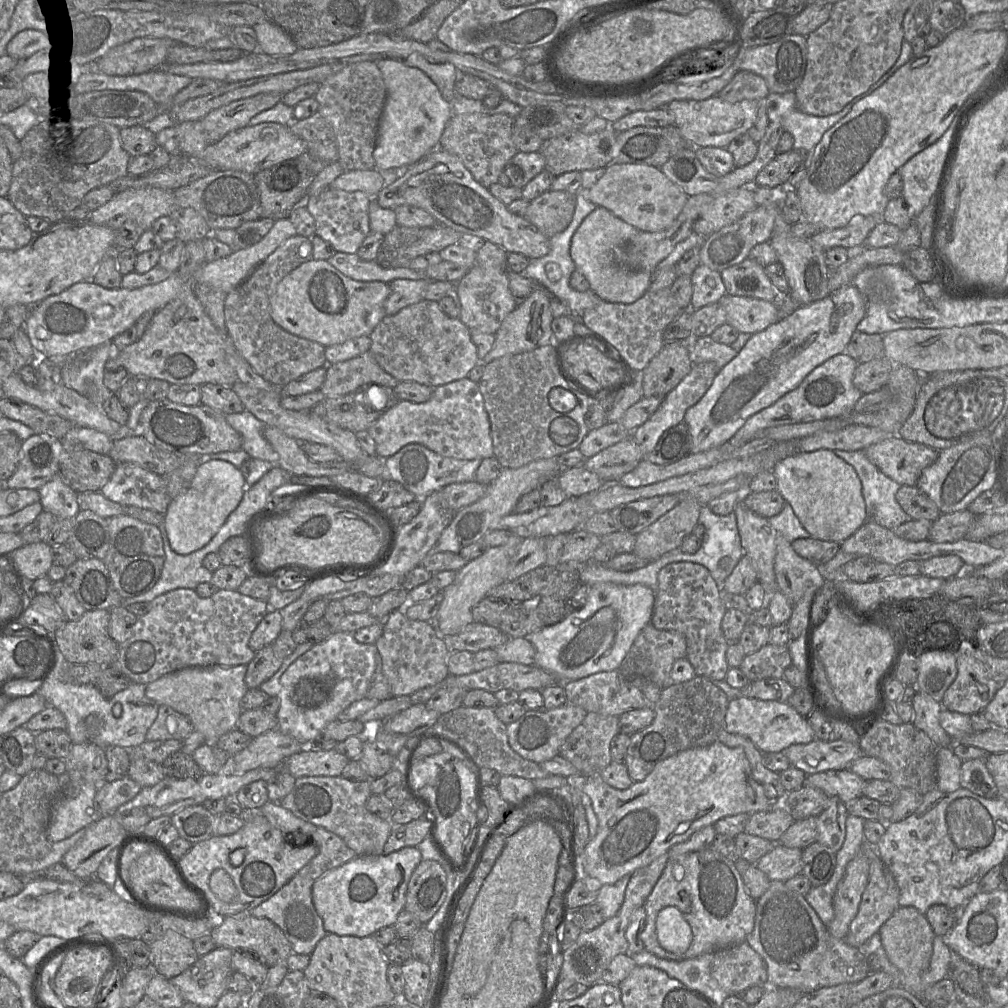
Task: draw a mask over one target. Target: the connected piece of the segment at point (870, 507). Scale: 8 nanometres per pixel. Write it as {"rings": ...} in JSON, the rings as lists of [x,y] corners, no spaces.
{"rings":[[[832,451],[850,464],[859,476],[866,505],[866,522],[894,530],[911,520],[896,500],[901,485],[879,470],[864,451]]]}

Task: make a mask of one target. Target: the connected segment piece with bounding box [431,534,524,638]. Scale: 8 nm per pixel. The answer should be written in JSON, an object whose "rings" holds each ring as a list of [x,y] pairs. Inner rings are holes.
{"rings":[[[513,534],[504,545],[487,548],[482,555],[468,561],[456,571],[454,581],[442,590],[443,600],[437,614],[431,620],[434,628],[443,638],[458,633],[463,627],[474,622],[472,616],[473,607],[489,590],[507,581],[508,566],[523,539]]]}

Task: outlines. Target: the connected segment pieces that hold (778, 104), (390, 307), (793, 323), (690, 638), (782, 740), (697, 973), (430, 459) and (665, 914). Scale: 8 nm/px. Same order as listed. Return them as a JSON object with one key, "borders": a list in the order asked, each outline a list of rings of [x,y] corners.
{"borders":[[[[904,39],[902,41],[900,55],[894,65],[884,75],[882,75],[882,77],[876,83],[871,85],[867,91],[852,99],[848,104],[844,106],[844,108],[840,112],[832,114],[830,116],[814,116],[801,112],[797,107],[796,96],[795,92],[793,91],[786,92],[783,94],[769,93],[764,99],[769,122],[780,123],[784,131],[789,132],[793,136],[793,149],[804,151],[806,154],[809,154],[814,149],[814,147],[820,142],[823,134],[834,124],[840,121],[844,116],[846,116],[852,109],[852,106],[854,104],[856,104],[858,101],[865,98],[874,90],[876,90],[879,86],[881,86],[888,78],[890,78],[901,66],[907,63],[913,56],[914,55],[911,43]]],[[[427,278],[420,280],[395,279],[389,283],[390,293],[384,302],[386,316],[391,316],[405,307],[424,300],[424,294],[430,281]]],[[[849,284],[819,301],[797,307],[790,315],[751,335],[738,354],[720,369],[703,397],[687,409],[684,422],[691,436],[690,453],[725,444],[749,417],[796,389],[816,367],[844,353],[865,313],[860,291]]],[[[677,562],[660,570],[651,623],[659,630],[677,631],[684,635],[686,657],[697,676],[709,680],[726,678],[730,669],[726,660],[729,643],[722,631],[722,620],[726,612],[727,608],[721,600],[718,585],[703,565]]],[[[739,697],[730,701],[725,718],[724,728],[729,733],[749,738],[762,753],[782,752],[794,744],[807,744],[816,739],[815,733],[806,717],[801,716],[787,702],[761,700],[758,698]]],[[[646,950],[630,956],[636,965],[650,966],[662,970],[688,988],[705,995],[720,1007],[730,995],[719,987],[717,981],[711,975],[713,952],[688,960],[662,959]]],[[[411,443],[402,447],[394,455],[387,457],[384,464],[387,477],[400,483],[405,489],[412,492],[417,499],[422,499],[433,491],[453,484],[475,480],[476,470],[482,459],[462,460],[445,457],[430,450],[424,445]]],[[[674,906],[665,907],[659,912],[656,934],[659,944],[676,955],[683,955],[693,939],[691,926],[681,911]]]]}

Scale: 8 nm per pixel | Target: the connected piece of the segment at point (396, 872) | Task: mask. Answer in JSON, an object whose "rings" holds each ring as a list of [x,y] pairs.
{"rings":[[[404,847],[388,855],[356,856],[347,863],[325,872],[313,884],[312,901],[326,933],[367,937],[381,928],[393,926],[400,912],[404,910],[411,874],[421,861],[422,856],[417,847]]]}

